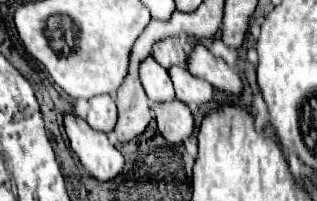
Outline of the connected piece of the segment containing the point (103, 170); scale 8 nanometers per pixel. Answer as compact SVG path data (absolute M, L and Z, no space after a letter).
M76 115L64 117L64 129L70 139L72 151L78 155L90 177L100 183L108 183L122 173L124 157L108 141L106 133L94 131L86 121Z

